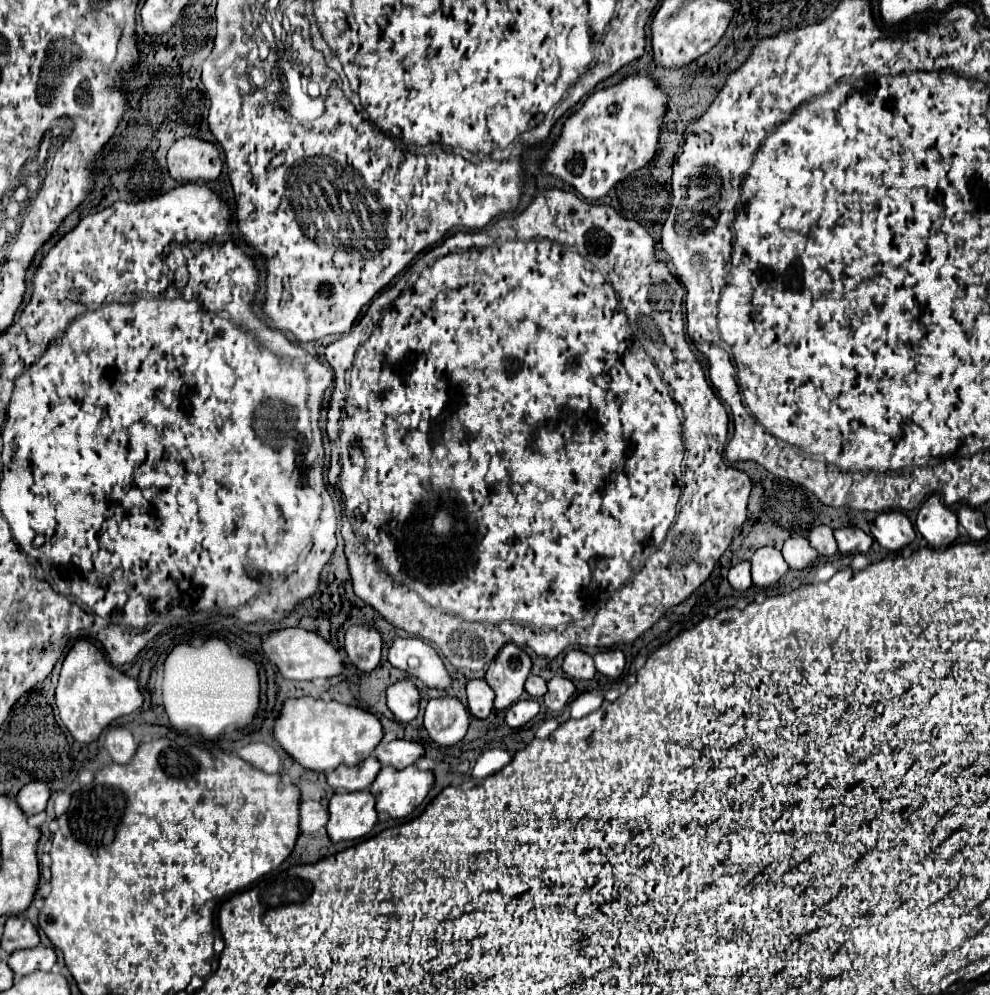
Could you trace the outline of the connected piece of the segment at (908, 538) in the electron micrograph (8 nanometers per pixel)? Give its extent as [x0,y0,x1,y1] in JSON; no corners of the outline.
[872,512,914,550]

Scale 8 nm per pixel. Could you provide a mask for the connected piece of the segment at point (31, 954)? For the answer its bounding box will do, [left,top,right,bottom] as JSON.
[8,948,56,978]

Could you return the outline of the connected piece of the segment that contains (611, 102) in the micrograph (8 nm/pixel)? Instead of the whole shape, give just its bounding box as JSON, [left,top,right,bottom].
[540,76,666,200]

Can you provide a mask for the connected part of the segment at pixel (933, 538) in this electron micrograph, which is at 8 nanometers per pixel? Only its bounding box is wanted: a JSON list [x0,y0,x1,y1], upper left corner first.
[916,494,958,546]

